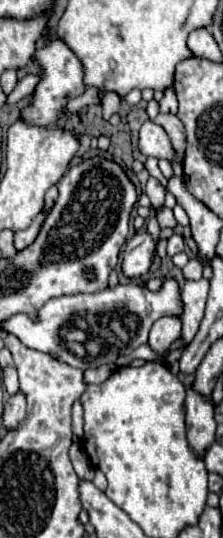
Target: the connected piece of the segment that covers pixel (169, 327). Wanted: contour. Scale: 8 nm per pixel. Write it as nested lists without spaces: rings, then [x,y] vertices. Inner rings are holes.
[[[180,317],[172,319],[158,319],[150,331],[150,339],[148,345],[152,347],[154,353],[158,355],[168,355],[170,347],[174,341],[178,341],[182,335],[182,325],[180,325]]]

